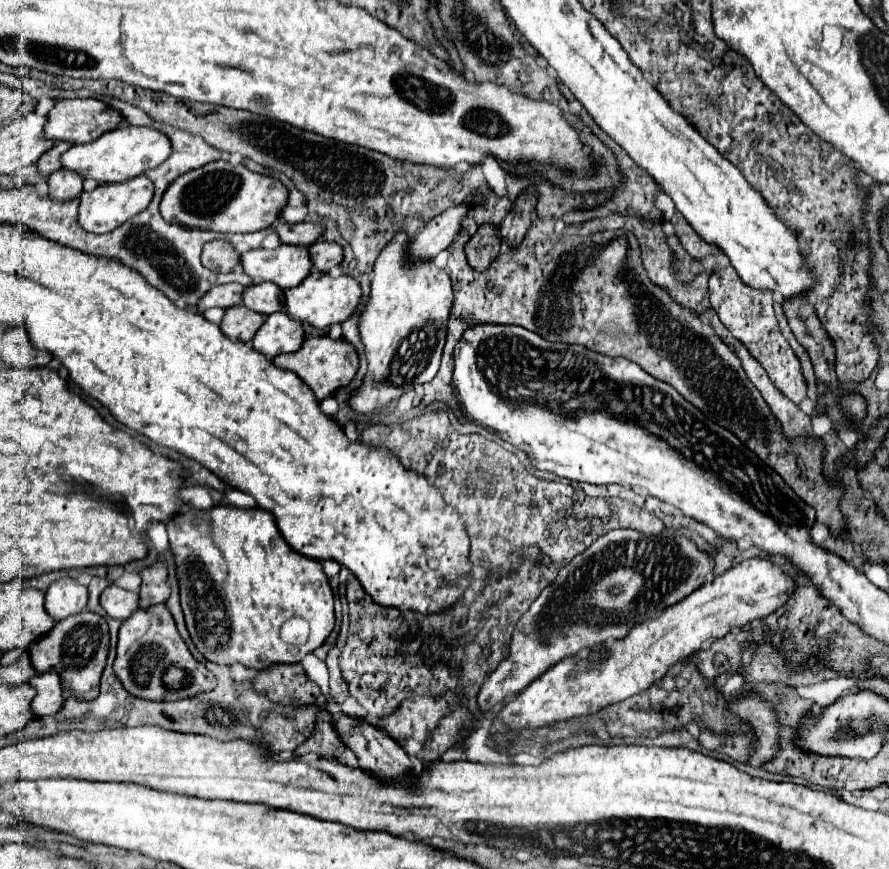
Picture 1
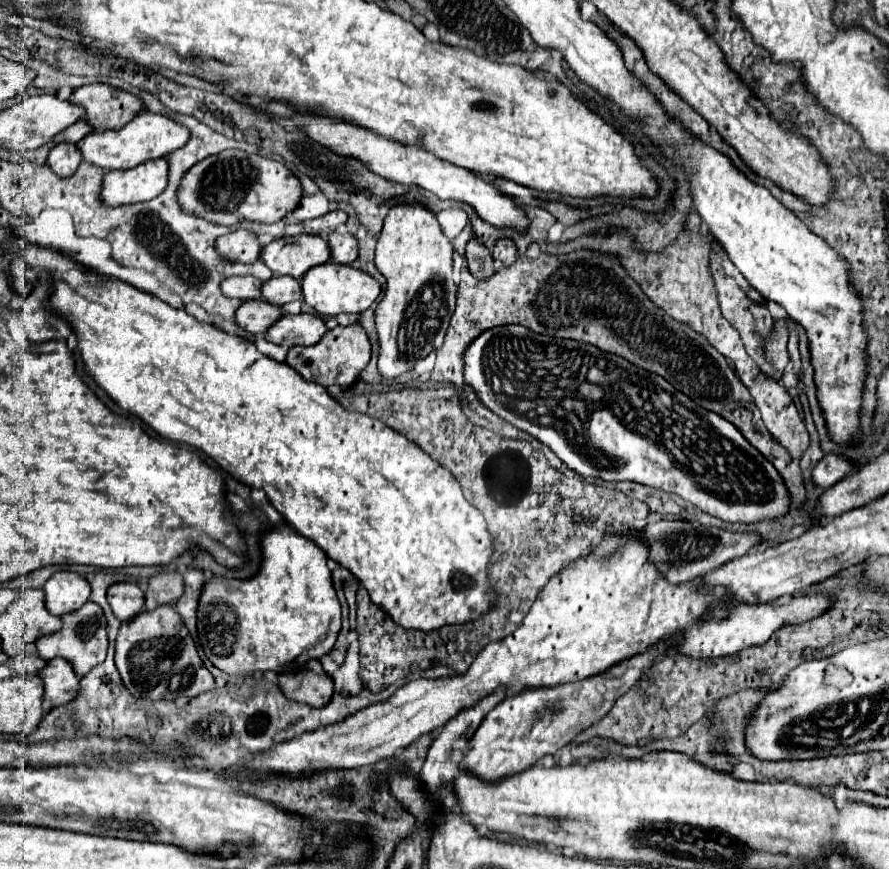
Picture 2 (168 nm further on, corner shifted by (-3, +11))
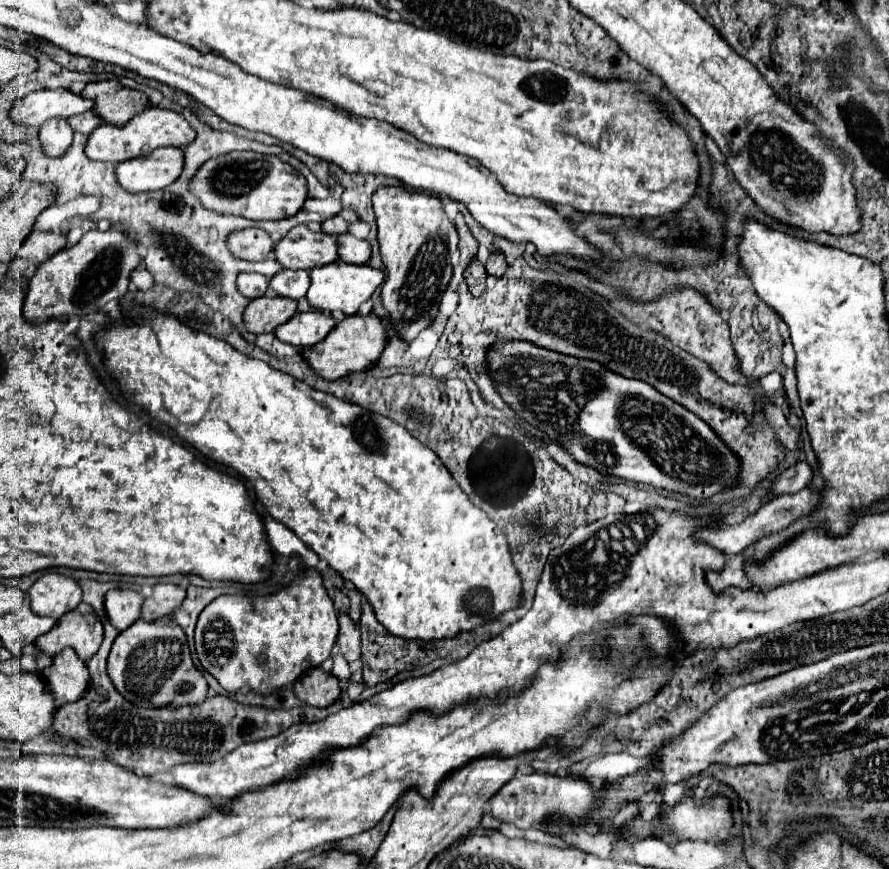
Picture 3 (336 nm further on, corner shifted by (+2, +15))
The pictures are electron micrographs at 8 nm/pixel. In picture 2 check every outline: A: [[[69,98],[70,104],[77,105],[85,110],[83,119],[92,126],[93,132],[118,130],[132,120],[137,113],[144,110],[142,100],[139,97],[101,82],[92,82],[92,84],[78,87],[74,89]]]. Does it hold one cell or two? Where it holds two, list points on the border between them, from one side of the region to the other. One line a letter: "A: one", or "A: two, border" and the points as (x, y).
A: one

